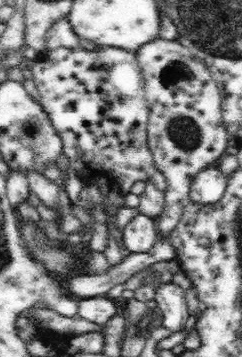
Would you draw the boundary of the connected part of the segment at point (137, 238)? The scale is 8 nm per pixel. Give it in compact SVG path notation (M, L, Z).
M138 214L125 225L122 231L122 239L124 239L124 247L130 253L146 253L152 249L159 237L159 231L155 224L156 220Z

